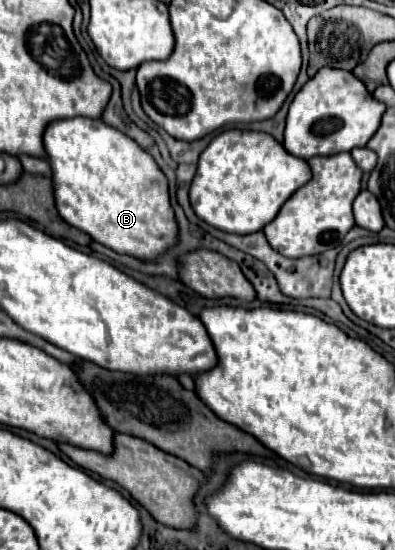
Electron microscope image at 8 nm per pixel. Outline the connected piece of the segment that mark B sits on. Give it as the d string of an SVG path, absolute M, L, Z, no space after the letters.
M56 119L50 121L44 129L44 149L46 161L52 169L56 209L68 225L88 233L94 241L110 247L116 253L132 255L138 259L154 259L164 249L176 243L178 227L174 211L170 207L166 177L158 169L154 159L144 149L140 149L130 137L100 119Z

